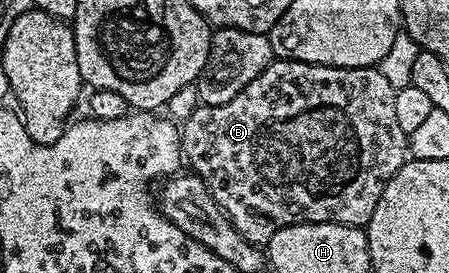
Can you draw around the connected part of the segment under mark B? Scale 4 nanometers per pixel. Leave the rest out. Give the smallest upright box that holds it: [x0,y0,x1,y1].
[181,59,408,246]

